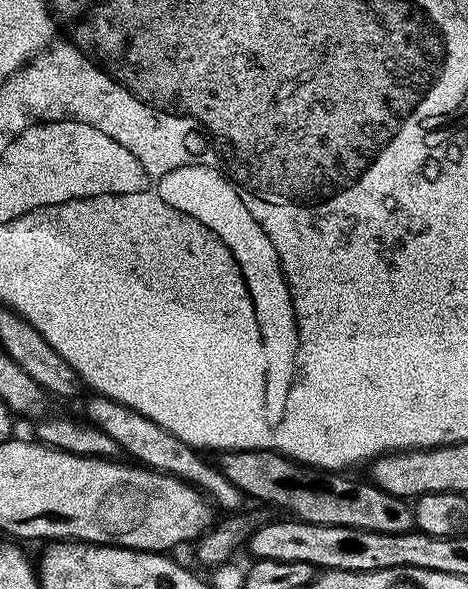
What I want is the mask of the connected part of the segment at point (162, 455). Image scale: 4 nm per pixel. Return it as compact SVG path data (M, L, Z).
M90 395L90 399L85 404L84 417L99 430L105 432L107 436L112 437L119 448L130 459L136 463L153 469L159 473L173 475L175 478L182 479L194 485L196 489L200 489L208 495L208 497L216 504L216 507L225 509L225 512L237 512L242 509L245 502L245 496L229 480L225 479L223 473L218 470L212 463L205 462L203 457L194 447L185 444L177 436L173 436L165 428L161 428L153 420L149 420L143 413L137 412L135 409L129 408L120 402L114 401L112 398L103 395Z

